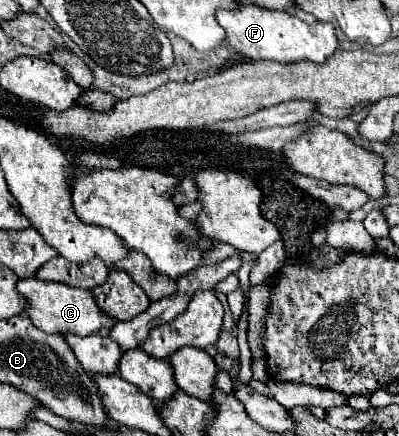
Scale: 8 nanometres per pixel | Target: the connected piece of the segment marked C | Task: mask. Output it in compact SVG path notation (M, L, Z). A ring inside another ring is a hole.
M23 278L17 282L17 290L29 300L27 306L27 316L41 328L43 332L49 334L77 334L77 336L89 336L93 332L99 332L101 328L113 328L117 322L109 314L97 308L95 296L91 290L81 290L73 288L61 282L43 282L37 278Z

